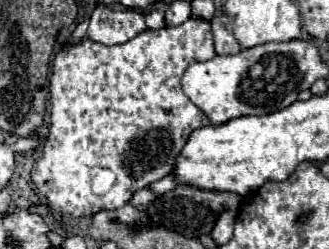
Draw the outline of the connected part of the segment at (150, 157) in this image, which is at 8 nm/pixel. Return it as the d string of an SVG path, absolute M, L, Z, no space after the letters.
M188 18L174 28L146 28L118 46L98 44L90 38L84 38L78 44L60 46L50 76L50 134L42 154L32 166L32 182L48 198L52 210L68 218L114 210L124 206L136 190L168 176L190 132L210 124L202 110L198 110L182 92L180 78L190 64L214 56L210 24L200 18Z

